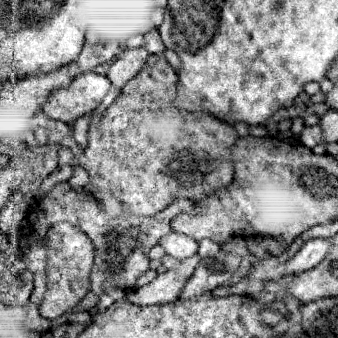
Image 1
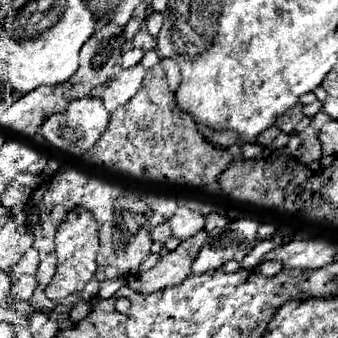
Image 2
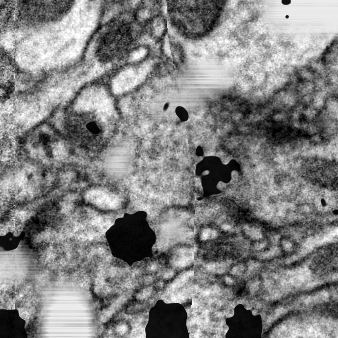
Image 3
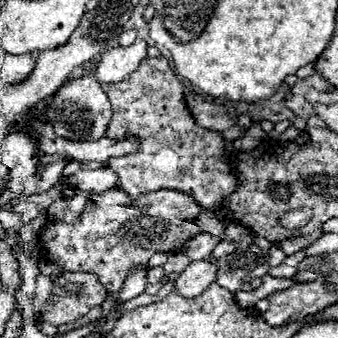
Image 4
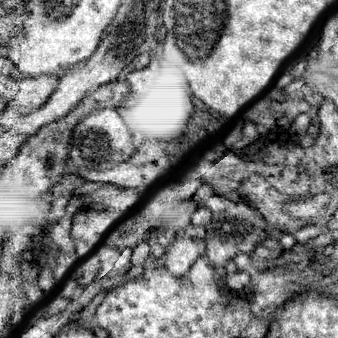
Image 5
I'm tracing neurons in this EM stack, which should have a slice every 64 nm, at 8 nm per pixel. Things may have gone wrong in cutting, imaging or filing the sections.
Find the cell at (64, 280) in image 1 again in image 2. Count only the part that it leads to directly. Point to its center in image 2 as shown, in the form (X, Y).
(77, 242)

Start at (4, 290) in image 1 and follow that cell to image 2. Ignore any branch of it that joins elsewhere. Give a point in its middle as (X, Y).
(31, 258)

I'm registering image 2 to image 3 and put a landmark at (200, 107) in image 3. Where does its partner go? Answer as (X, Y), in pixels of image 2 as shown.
(194, 146)

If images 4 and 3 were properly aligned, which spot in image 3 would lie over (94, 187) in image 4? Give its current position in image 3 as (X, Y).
(106, 203)

